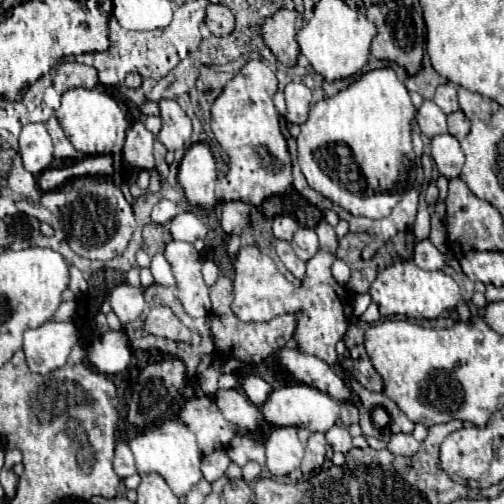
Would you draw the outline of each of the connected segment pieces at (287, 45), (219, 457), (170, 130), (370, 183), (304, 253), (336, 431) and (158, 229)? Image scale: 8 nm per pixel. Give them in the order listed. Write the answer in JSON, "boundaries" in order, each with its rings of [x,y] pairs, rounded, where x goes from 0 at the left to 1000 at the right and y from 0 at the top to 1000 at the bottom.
{"boundaries":[[[[554,20],[550,28],[542,28],[538,36],[530,36],[518,52],[518,71],[526,79],[526,87],[534,91],[534,99],[550,111],[550,119],[565,131],[585,131],[589,111],[593,111],[593,87],[585,83],[585,67],[603,52],[601,32],[585,24],[585,20]]],[[[427,893],[423,901],[407,905],[407,913],[403,913],[403,921],[399,921],[403,948],[411,948],[415,956],[435,952],[435,948],[446,940],[446,933],[454,929],[454,921],[458,921],[458,913],[454,913],[450,897],[446,897],[446,893]]],[[[319,198],[315,202],[319,222],[319,262],[312,266],[312,278],[327,286],[331,298],[363,298],[375,290],[379,274],[379,238],[371,234],[367,218],[347,198]]],[[[780,135],[732,139],[661,194],[633,198],[617,214],[613,238],[597,246],[597,266],[589,270],[589,321],[609,365],[700,429],[772,429],[780,409],[788,409],[804,381],[823,365],[823,306],[815,286],[815,238],[823,226],[827,214],[815,202],[815,187]]],[[[593,452],[593,456],[585,460],[581,476],[577,476],[577,488],[581,488],[585,504],[589,504],[601,520],[609,520],[609,516],[621,512],[625,500],[633,496],[633,480],[629,480],[625,456],[617,456],[617,452]]],[[[669,837],[649,861],[645,861],[649,877],[661,885],[665,897],[692,897],[696,893],[696,861],[692,861],[692,849],[681,845],[677,837]]],[[[292,444],[284,452],[284,496],[296,504],[296,508],[308,508],[308,504],[323,504],[327,496],[327,452],[319,444]]]]}

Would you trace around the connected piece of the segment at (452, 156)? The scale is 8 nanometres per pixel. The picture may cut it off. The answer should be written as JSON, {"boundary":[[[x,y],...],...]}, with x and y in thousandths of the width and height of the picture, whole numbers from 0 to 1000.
{"boundary":[[[871,266],[855,278],[855,310],[867,325],[867,337],[883,353],[907,353],[915,345],[923,313],[907,274],[899,274],[895,266]]]}

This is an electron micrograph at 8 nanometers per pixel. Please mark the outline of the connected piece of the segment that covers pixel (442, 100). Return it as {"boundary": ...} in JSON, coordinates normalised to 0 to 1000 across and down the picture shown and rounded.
{"boundary":[[[879,167],[879,171],[871,171],[859,198],[867,202],[867,210],[871,210],[883,226],[899,226],[899,222],[911,218],[907,187],[903,187],[903,171],[899,171],[899,167]]]}

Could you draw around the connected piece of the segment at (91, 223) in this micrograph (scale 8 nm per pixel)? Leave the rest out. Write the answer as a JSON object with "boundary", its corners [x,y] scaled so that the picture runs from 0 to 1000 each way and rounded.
{"boundary":[[[169,357],[129,373],[133,405],[121,413],[121,456],[145,500],[177,516],[220,516],[236,508],[268,456],[260,405],[220,357]]]}

